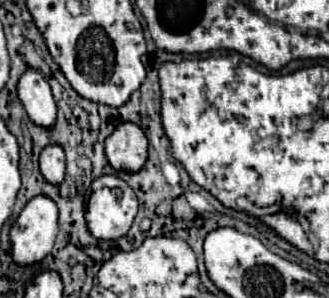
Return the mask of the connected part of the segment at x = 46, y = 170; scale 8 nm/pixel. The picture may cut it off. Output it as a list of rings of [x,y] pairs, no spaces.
[[[46,145],[40,153],[40,171],[46,181],[58,185],[64,181],[64,169],[66,169],[66,157],[64,149],[60,145]]]

